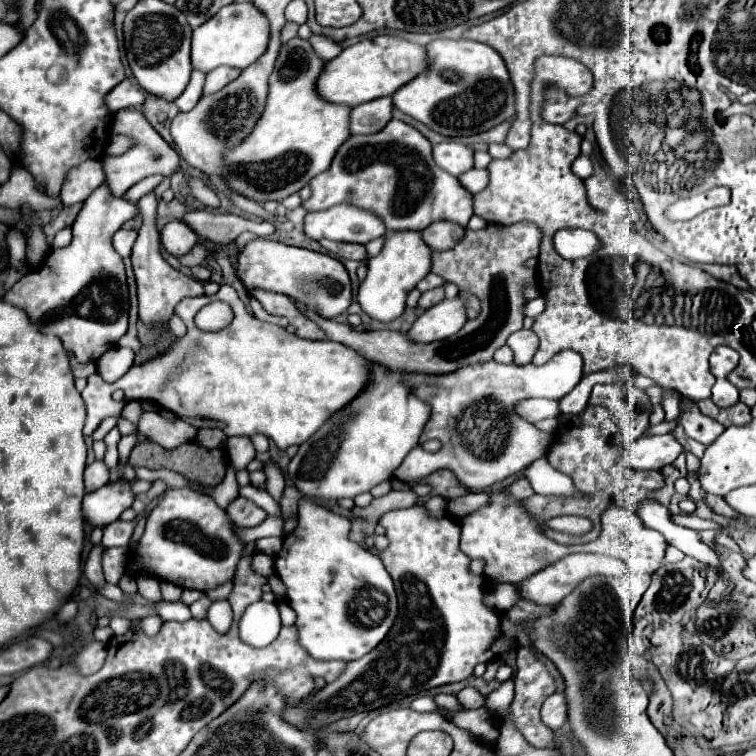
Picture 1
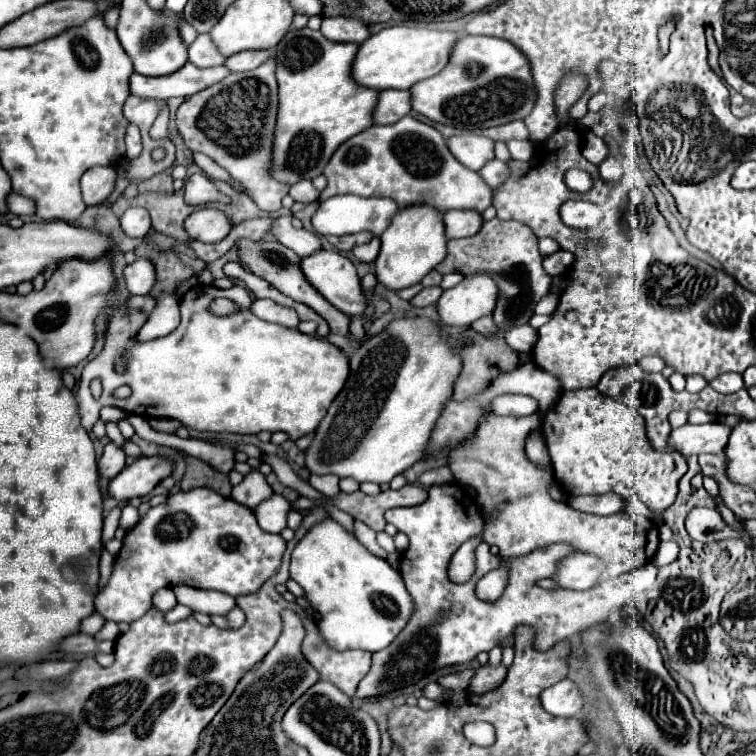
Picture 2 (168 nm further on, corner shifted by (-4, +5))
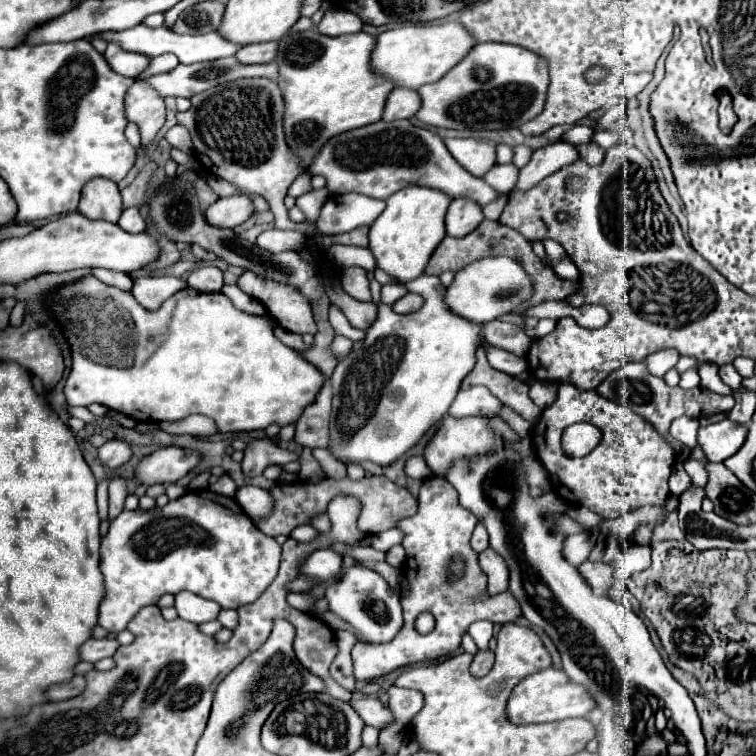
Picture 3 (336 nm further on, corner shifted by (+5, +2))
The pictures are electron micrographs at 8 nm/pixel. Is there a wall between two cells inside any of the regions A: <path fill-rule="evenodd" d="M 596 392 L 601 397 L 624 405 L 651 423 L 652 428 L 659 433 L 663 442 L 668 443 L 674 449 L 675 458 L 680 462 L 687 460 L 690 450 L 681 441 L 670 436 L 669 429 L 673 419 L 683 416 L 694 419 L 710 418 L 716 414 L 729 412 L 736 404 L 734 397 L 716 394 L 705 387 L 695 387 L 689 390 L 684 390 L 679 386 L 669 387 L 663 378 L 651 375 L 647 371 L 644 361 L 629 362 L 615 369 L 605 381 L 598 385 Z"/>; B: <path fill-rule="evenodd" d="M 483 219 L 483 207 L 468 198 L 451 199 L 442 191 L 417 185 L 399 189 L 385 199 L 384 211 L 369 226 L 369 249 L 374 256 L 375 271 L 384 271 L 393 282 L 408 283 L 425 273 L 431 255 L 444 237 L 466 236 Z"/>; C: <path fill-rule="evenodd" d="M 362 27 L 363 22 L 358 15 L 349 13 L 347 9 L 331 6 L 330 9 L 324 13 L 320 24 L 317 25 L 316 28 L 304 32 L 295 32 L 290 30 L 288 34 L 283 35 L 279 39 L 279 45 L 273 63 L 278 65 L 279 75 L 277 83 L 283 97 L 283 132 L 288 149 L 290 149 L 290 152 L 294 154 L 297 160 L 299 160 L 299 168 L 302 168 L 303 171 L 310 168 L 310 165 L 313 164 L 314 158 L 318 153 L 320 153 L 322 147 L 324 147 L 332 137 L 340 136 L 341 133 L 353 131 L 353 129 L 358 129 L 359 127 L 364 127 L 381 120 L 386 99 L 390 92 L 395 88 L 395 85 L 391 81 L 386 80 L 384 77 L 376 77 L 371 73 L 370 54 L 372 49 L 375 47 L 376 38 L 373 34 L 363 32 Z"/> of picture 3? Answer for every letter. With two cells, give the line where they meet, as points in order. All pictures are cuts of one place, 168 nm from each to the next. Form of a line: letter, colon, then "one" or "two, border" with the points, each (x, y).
A: one
B: two, border (452, 199), (447, 206), (444, 216), (444, 229), (447, 235)
C: two, border (316, 28), (323, 35), (328, 36), (339, 36), (362, 31)

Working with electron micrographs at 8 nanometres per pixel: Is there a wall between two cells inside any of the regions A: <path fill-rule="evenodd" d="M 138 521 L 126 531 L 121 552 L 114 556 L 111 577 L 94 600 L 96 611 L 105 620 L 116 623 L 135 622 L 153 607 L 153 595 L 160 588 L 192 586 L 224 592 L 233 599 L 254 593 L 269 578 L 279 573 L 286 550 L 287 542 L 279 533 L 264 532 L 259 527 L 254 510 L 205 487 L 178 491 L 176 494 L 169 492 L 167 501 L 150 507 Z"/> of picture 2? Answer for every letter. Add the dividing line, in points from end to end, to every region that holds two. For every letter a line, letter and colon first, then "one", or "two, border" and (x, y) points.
A: one

